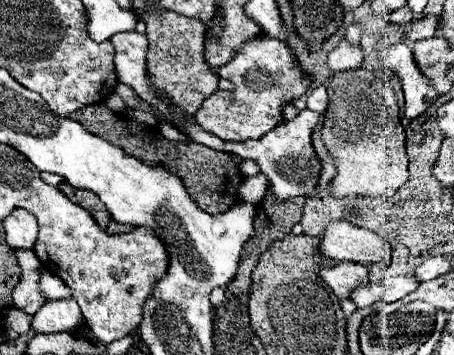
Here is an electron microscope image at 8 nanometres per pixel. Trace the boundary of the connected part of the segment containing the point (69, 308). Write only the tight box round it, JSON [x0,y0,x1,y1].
[32,297,84,333]

